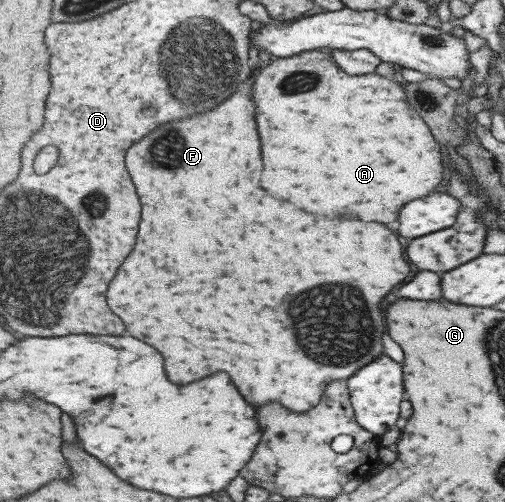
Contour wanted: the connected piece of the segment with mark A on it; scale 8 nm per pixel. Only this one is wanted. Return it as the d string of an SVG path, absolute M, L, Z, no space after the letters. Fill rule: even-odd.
M310 50L290 58L277 58L274 62L264 66L264 72L258 76L256 84L254 84L254 102L256 102L256 110L258 110L258 132L262 134L262 158L266 162L266 170L262 176L262 186L266 186L266 190L278 198L278 200L286 200L296 204L298 208L310 212L310 214L326 214L330 218L336 218L340 214L348 214L354 220L364 220L364 222L394 222L400 216L400 210L418 198L428 196L428 192L434 192L436 186L442 184L444 180L444 160L442 160L442 148L440 144L434 140L428 124L424 122L424 118L412 108L412 104L408 102L408 96L404 92L404 88L395 82L394 79L386 78L381 74L362 74L362 76L352 76L348 74L333 57L332 54L320 52L319 50ZM288 84L296 86L296 92L290 92Z

